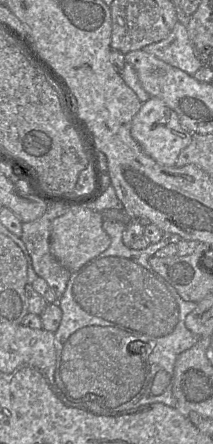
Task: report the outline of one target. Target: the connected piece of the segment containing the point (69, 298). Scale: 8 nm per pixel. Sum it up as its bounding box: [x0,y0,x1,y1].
[54,219,197,415]

